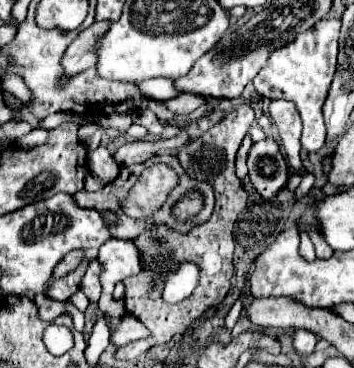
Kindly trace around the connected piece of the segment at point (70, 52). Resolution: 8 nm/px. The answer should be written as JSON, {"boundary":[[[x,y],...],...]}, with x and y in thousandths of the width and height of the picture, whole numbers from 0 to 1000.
{"boundary":[[[268,60],[263,71],[251,71],[246,82],[234,82],[184,136],[178,163],[172,163],[172,185],[178,185],[178,217],[206,212],[218,196],[234,196],[257,179],[268,179],[274,168],[274,147],[263,141],[268,114],[302,87],[308,60]]]}

